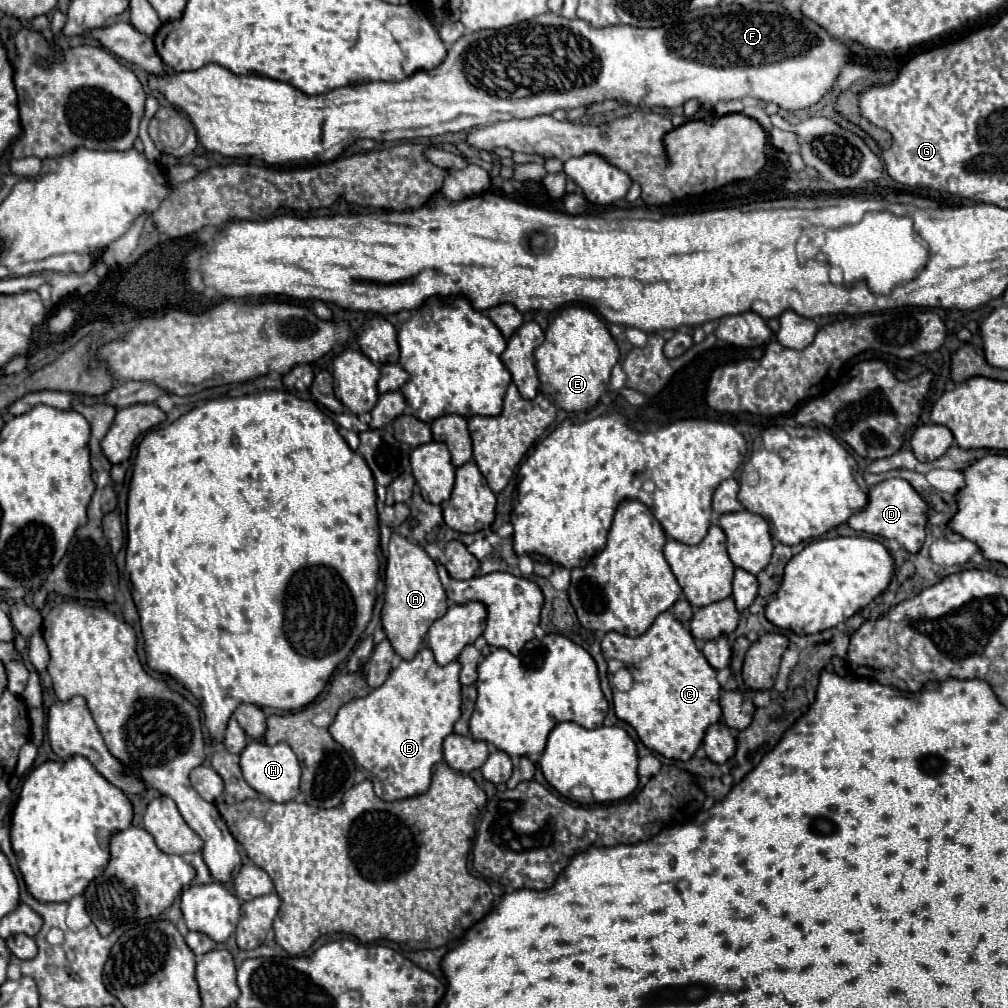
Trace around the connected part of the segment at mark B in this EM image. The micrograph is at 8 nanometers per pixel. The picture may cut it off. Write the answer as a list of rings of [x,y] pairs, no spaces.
[[[423,647],[411,661],[401,661],[381,687],[367,697],[345,703],[329,725],[331,737],[353,753],[375,783],[375,795],[383,801],[417,797],[429,789],[433,765],[443,759],[443,739],[453,733],[453,725],[461,717],[459,671],[457,661],[441,667]]]

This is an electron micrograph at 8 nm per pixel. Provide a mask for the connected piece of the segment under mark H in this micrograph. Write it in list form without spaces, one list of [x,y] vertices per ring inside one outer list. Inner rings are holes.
[[[251,741],[243,753],[241,753],[241,771],[245,775],[245,781],[261,795],[265,795],[271,801],[287,803],[293,801],[299,795],[299,779],[301,779],[301,767],[287,743],[277,745],[265,745],[263,741]]]

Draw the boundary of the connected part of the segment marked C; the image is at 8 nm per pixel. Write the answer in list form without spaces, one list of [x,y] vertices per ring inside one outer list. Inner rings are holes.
[[[665,611],[639,637],[607,633],[601,641],[601,651],[611,675],[619,667],[627,667],[635,679],[629,691],[613,691],[615,715],[637,731],[647,749],[669,759],[689,761],[701,745],[705,729],[721,719],[721,687],[715,669],[697,649],[693,635],[671,611]]]

